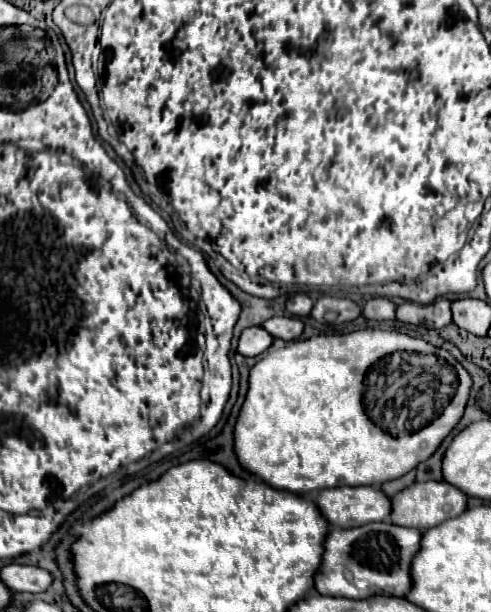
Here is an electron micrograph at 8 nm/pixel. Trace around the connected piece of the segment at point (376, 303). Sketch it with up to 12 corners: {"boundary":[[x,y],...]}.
{"boundary":[[371,298],[363,306],[369,320],[393,320],[395,304]]}

